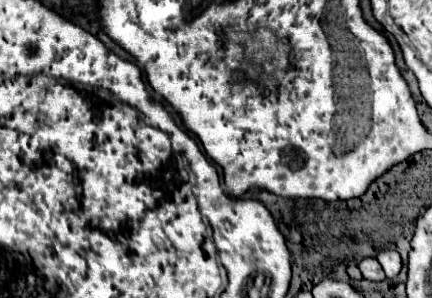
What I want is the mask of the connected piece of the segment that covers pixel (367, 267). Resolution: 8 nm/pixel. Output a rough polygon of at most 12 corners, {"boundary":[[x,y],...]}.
{"boundary":[[376,258],[358,264],[366,280],[382,282],[386,278]]}

